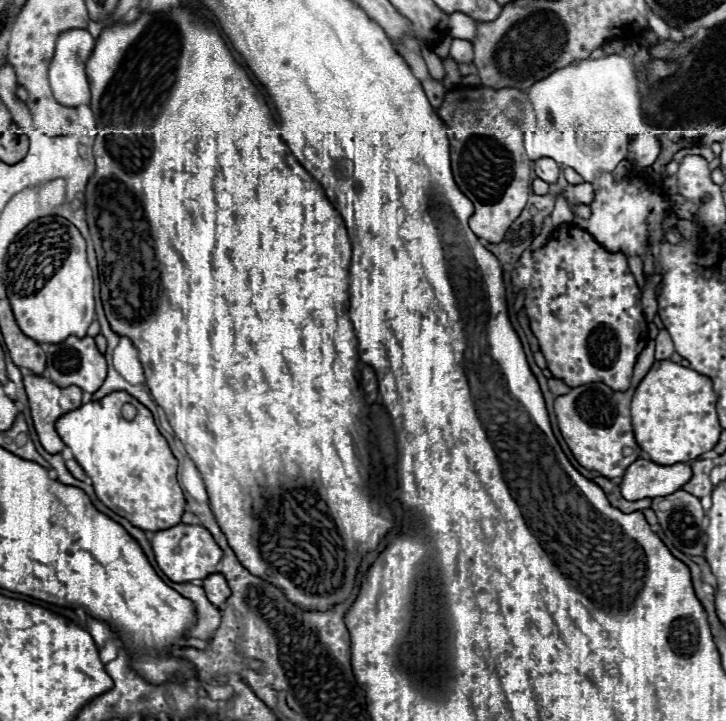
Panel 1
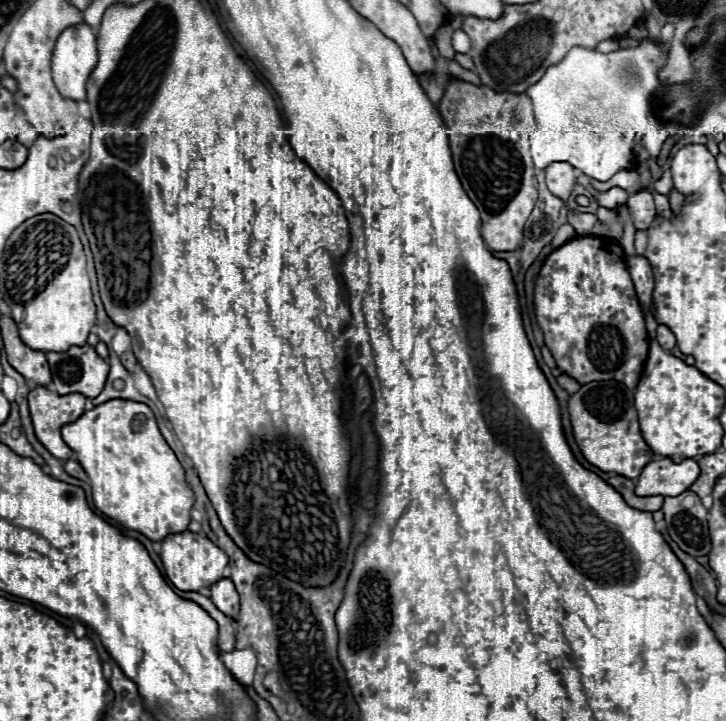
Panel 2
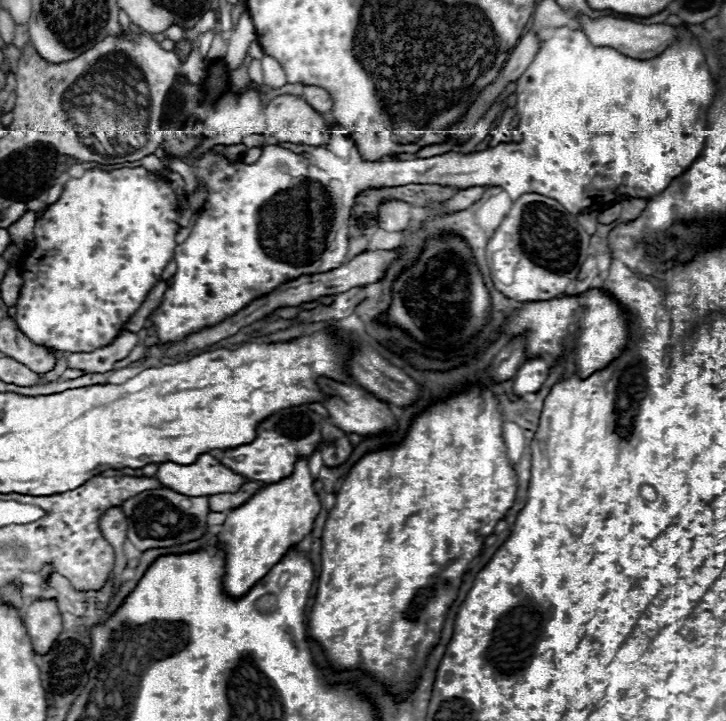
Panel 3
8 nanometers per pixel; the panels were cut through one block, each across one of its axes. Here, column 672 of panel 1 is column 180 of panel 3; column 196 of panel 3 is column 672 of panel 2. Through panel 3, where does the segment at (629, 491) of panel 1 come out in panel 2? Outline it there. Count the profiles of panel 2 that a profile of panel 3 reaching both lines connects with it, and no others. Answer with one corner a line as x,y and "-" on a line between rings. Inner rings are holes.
664,458
650,462
636,478
638,496
678,496
686,492
700,476
700,466
694,458
674,462

